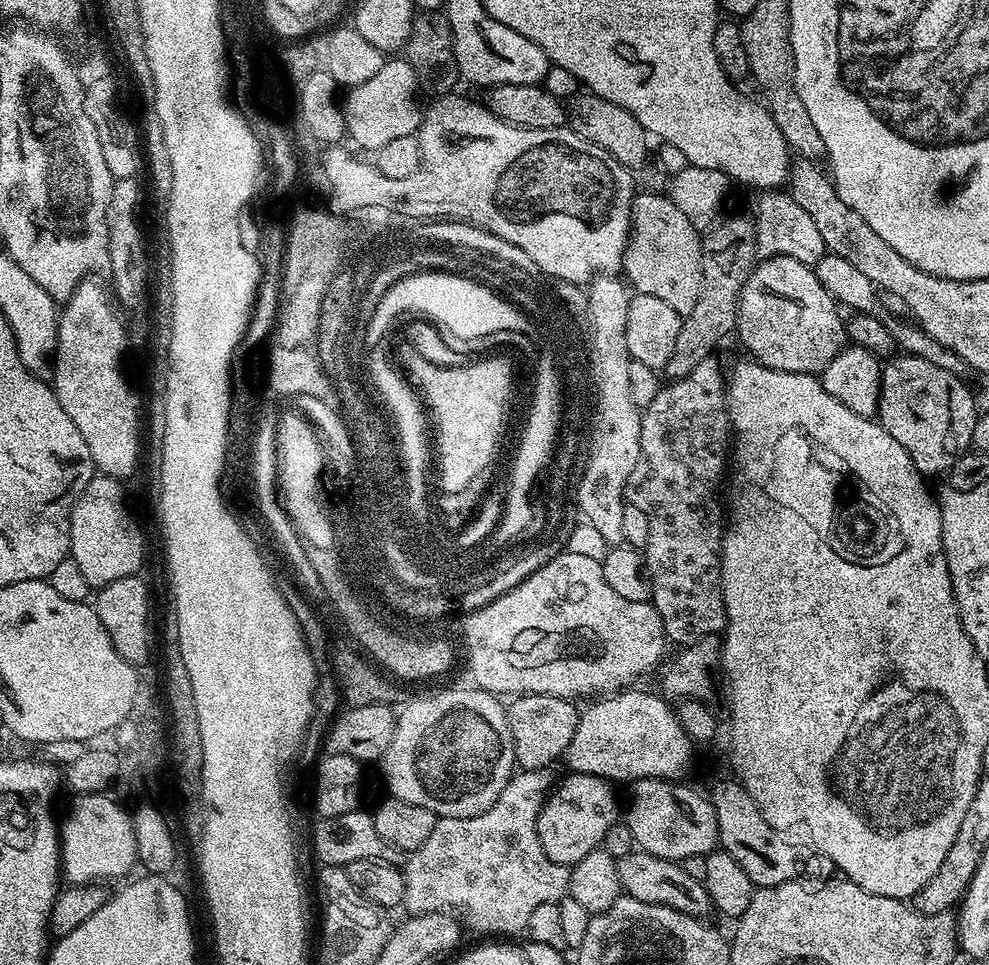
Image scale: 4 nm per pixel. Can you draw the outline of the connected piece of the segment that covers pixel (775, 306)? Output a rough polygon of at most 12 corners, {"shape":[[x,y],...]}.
{"shape":[[761,259],[735,335],[776,372],[820,374],[849,343],[809,265]]}

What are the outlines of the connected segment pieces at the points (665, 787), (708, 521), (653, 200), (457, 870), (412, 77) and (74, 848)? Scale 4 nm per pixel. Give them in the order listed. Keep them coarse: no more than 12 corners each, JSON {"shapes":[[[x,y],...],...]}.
{"shapes":[[[670,780],[631,785],[639,851],[679,862],[720,835],[712,801]],[[726,368],[640,417],[627,503],[676,646],[723,633]],[[639,193],[622,272],[688,316],[701,239],[668,195]],[[548,768],[439,817],[403,865],[403,907],[496,938],[568,891],[538,814]],[[385,59],[343,97],[347,135],[375,150],[419,133],[416,75]],[[79,796],[61,823],[61,871],[73,885],[137,865],[131,813]]]}

